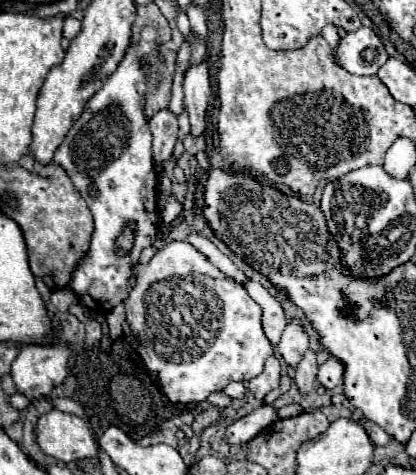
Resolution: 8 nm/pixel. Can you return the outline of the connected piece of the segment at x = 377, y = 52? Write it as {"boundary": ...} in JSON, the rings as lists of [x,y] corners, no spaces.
{"boundary":[[[361,27],[341,37],[337,49],[337,61],[353,75],[375,75],[387,57],[381,39],[369,27]]]}

